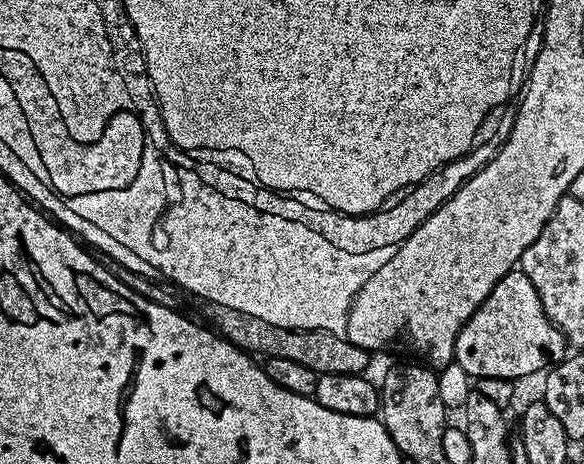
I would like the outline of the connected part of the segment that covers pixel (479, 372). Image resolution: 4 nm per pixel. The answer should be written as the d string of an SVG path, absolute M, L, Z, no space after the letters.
M521 269L500 277L480 309L468 317L454 342L454 363L466 375L480 378L506 378L520 381L525 375L545 372L551 365L567 358L568 344L540 305L536 285Z

